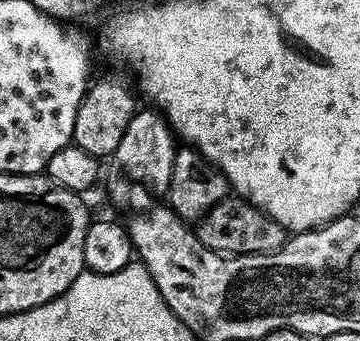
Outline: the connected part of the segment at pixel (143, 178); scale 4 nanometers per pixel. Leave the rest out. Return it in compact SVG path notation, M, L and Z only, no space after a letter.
M137 110L130 118L130 126L126 126L126 134L122 134L122 142L118 142L118 150L110 158L112 169L107 169L108 192L116 204L129 204L132 210L140 210L149 203L148 192L167 193L170 186L172 163L176 157L177 145L172 144L174 133L168 127L163 112L159 110Z

